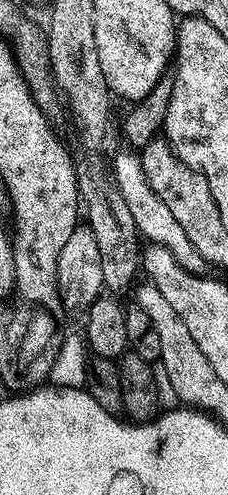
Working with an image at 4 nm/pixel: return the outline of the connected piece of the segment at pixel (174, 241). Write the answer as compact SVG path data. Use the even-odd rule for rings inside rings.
M126 149L117 151L115 159L112 157L109 165L117 188L125 200L126 206L129 207L129 213L133 216L133 224L137 224L140 235L148 243L169 248L185 269L195 270L199 266L202 267L204 265L203 257L197 252L197 248L193 248L193 244L189 244L189 236L185 236L185 231L181 229L181 224L177 224L173 212L169 212L169 208L159 199L157 192L153 192L149 180L145 180L145 168L141 166L140 155L134 149Z

